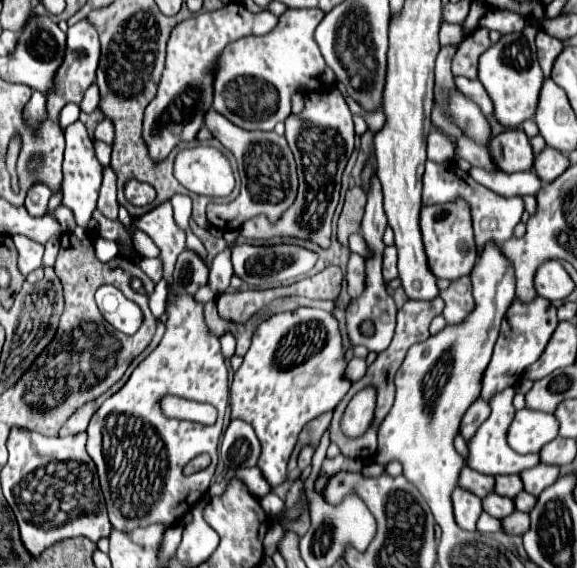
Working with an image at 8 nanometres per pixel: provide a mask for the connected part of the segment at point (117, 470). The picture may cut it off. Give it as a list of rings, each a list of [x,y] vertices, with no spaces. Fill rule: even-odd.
[[[171,202],[169,204],[161,204],[157,208],[153,208],[151,212],[143,214],[141,218],[135,220],[135,228],[143,230],[159,248],[159,260],[163,262],[163,278],[167,280],[167,324],[165,324],[165,334],[159,342],[159,346],[133,370],[131,378],[125,382],[125,386],[113,394],[109,400],[103,402],[103,406],[93,414],[93,420],[89,422],[87,428],[87,454],[93,458],[97,472],[99,472],[99,480],[101,480],[101,490],[109,508],[109,520],[113,524],[113,528],[117,530],[133,530],[139,526],[149,526],[149,524],[175,524],[179,522],[193,504],[197,504],[209,488],[209,482],[213,478],[215,466],[217,466],[217,444],[219,444],[219,436],[223,432],[223,416],[225,410],[229,406],[229,372],[227,372],[227,364],[225,358],[221,354],[219,348],[219,338],[213,336],[205,324],[203,318],[203,302],[197,302],[195,296],[177,296],[173,294],[171,286],[173,286],[173,266],[177,256],[185,250],[185,232],[175,224],[173,220],[173,208]],[[165,394],[173,394],[173,396],[181,396],[187,400],[197,400],[197,402],[209,402],[217,408],[219,418],[213,426],[203,426],[197,422],[187,422],[187,420],[171,420],[165,418],[161,408],[159,408],[159,400]],[[207,452],[211,456],[211,464],[205,470],[199,470],[191,476],[183,476],[183,466],[199,456]]]

